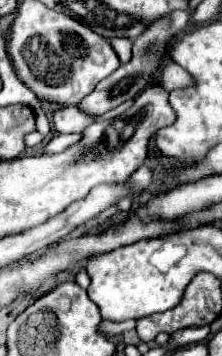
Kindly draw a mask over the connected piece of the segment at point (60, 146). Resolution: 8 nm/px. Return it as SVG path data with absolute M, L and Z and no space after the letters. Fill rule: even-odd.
M55 135L49 145L43 147L43 153L61 153L65 151L69 145L77 143L81 139L81 135Z

